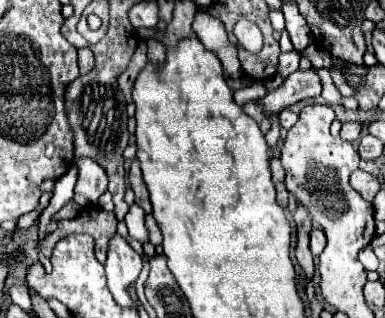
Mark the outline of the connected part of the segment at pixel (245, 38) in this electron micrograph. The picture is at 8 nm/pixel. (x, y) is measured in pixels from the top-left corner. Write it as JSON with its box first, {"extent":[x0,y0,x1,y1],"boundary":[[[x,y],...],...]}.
{"extent":[234,19,262,53],"boundary":[[[240,19],[234,27],[234,35],[246,51],[260,53],[260,49],[262,49],[262,31],[256,23],[252,23],[248,19]]]}

